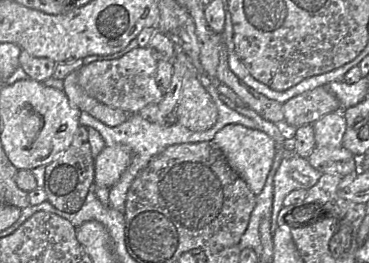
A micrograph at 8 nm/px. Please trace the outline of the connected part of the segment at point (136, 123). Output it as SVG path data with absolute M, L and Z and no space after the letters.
M201 74L201 83L211 96L218 109L218 118L216 123L210 129L201 132L193 132L177 122L172 124L151 123L143 119L139 113L129 114L127 120L124 123L115 127L110 127L94 118L87 112L81 112L79 117L80 125L91 127L97 130L104 139L107 146L127 145L131 148L133 153L130 165L123 172L118 182L109 190L108 205L110 207L125 214L126 197L134 178L142 169L148 165L153 157L161 153L168 146L181 143L212 141L214 136L228 124L239 124L250 129L257 129L257 124L252 119L237 113L236 111L229 108L223 101L221 101L220 96L216 90L216 85L222 84L221 82L214 81L207 75Z

